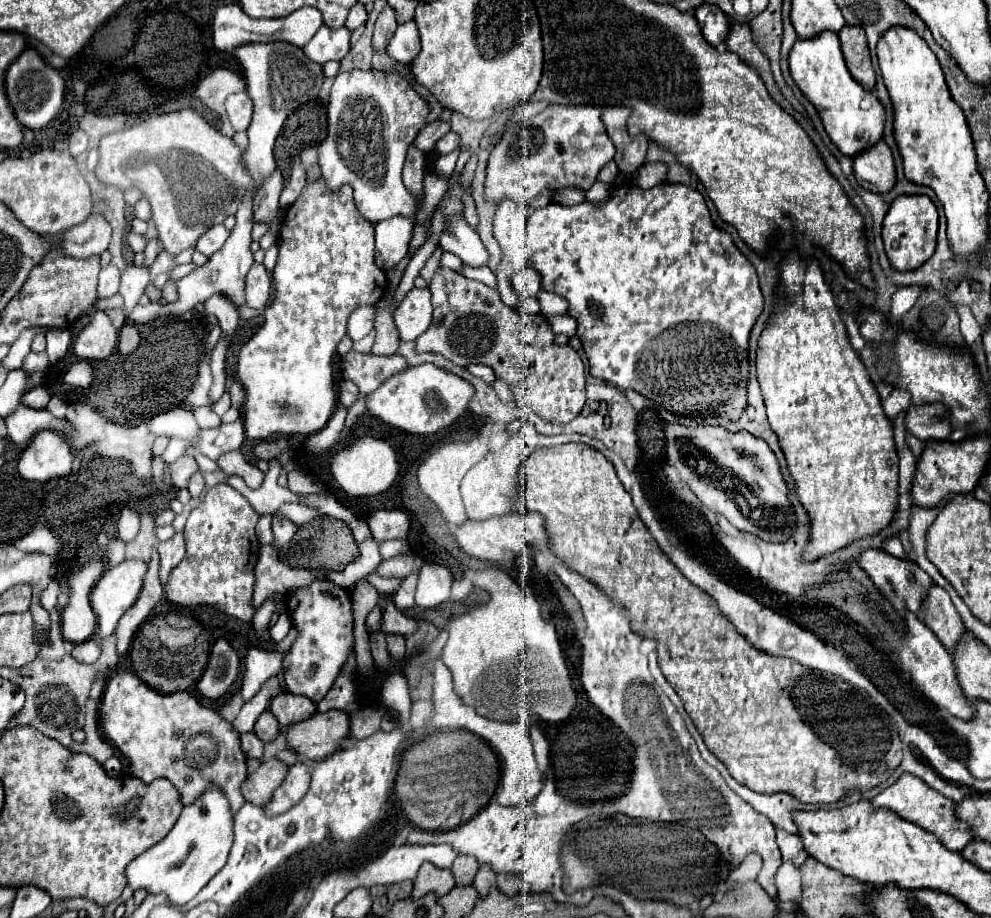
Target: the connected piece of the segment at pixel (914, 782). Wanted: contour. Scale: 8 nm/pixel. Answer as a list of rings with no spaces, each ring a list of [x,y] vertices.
[[[909,773],[901,775],[901,779],[897,783],[887,787],[885,791],[881,791],[875,799],[871,799],[871,803],[875,807],[891,809],[893,813],[899,813],[899,817],[919,825],[921,829],[927,829],[927,831],[935,833],[935,837],[939,837],[939,841],[943,841],[943,845],[947,845],[947,849],[951,849],[951,851],[963,851],[971,841],[975,841],[975,835],[971,833],[971,827],[965,821],[957,821],[955,803],[951,799],[943,797],[941,793],[933,791],[931,787],[927,787],[915,775],[909,775]]]

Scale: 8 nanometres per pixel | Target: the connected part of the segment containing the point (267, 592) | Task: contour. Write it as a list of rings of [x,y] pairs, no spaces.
[[[261,545],[255,577],[257,583],[253,605],[261,607],[261,603],[273,593],[291,593],[291,589],[304,587],[313,579],[325,577],[325,572],[321,569],[290,568],[277,557],[277,549],[273,545]]]

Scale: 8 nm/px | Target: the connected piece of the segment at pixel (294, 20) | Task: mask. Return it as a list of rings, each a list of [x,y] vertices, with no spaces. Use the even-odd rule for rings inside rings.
[[[223,4],[214,14],[213,45],[219,51],[233,51],[239,45],[247,43],[271,43],[271,41],[285,41],[295,47],[303,47],[315,35],[315,31],[323,25],[321,13],[315,7],[303,7],[283,19],[251,19],[243,13],[243,9],[236,4]]]

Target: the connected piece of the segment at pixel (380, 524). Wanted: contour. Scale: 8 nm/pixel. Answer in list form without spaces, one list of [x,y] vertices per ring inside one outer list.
[[[377,509],[371,515],[371,533],[377,541],[387,539],[401,539],[407,541],[409,533],[409,519],[399,509]]]

